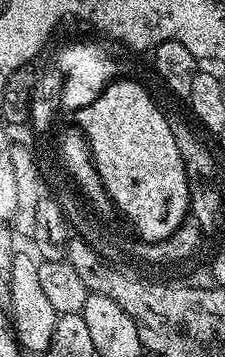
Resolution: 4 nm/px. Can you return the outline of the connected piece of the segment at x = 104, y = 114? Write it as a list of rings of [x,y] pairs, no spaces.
[[[116,79],[107,85],[97,99],[75,113],[75,124],[88,141],[93,164],[106,194],[146,244],[158,243],[175,234],[189,216],[187,170],[183,170],[183,158],[179,146],[175,146],[175,134],[171,134],[171,126],[167,126],[163,108],[153,101],[152,94],[143,85],[129,79]]]

